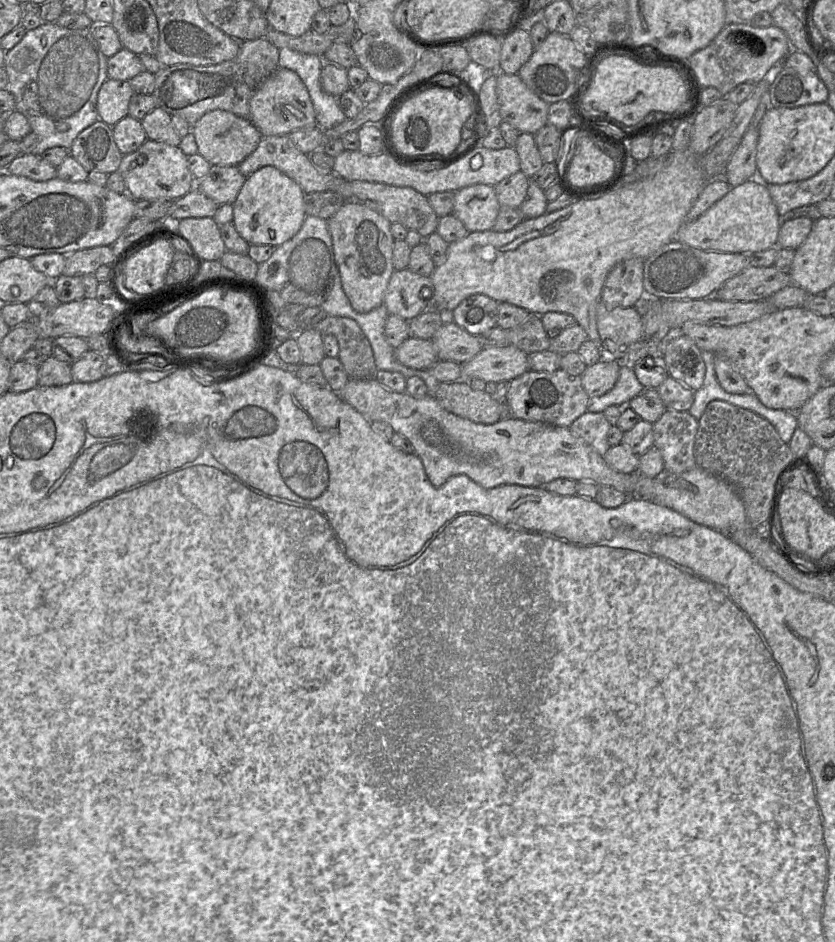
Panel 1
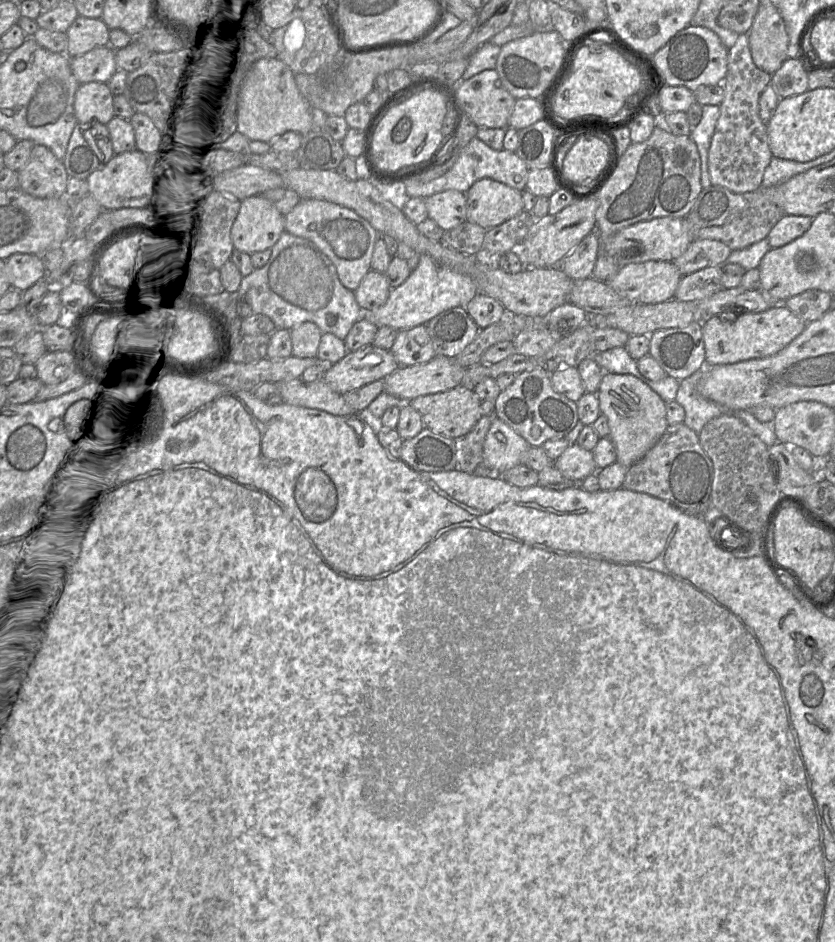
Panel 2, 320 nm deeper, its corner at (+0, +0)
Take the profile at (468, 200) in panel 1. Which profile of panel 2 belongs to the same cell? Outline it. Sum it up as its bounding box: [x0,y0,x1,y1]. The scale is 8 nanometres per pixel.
[424,190,467,231]

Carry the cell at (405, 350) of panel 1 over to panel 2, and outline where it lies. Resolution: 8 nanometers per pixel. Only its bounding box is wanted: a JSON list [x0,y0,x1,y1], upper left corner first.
[322,344,399,393]

